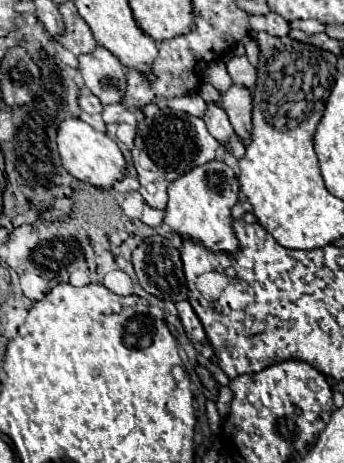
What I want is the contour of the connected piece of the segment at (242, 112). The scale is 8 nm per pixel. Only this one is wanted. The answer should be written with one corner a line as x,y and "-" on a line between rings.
232,85
224,95
220,95
214,87
204,87
200,91
202,99
206,101
222,101
224,109
230,117
230,123
236,135
242,139
244,145
250,143
252,131
252,93
242,85

